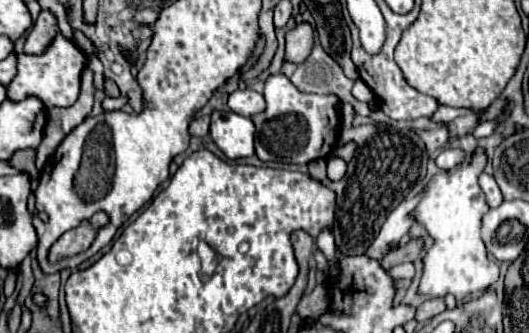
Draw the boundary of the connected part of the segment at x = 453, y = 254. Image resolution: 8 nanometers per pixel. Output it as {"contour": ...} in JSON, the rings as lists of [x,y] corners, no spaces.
{"contour":[[[476,148],[470,156],[470,164],[464,168],[434,174],[422,192],[420,204],[412,212],[412,218],[422,224],[434,240],[422,258],[424,270],[418,286],[422,296],[444,298],[446,294],[452,294],[456,302],[464,302],[466,296],[484,292],[498,280],[498,264],[488,260],[486,246],[480,238],[482,216],[488,212],[484,192],[478,186],[478,176],[484,172],[484,168],[486,150]]]}

